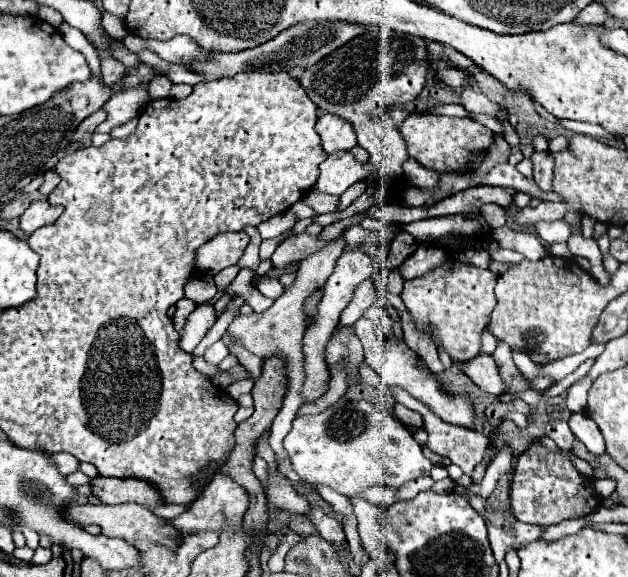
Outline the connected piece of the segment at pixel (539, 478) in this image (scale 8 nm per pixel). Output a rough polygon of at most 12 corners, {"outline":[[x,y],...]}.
{"outline":[[534,442],[518,458],[514,518],[536,526],[594,512],[592,480]]}

